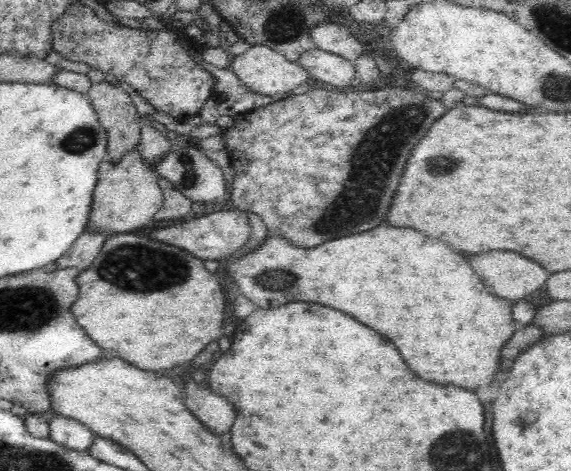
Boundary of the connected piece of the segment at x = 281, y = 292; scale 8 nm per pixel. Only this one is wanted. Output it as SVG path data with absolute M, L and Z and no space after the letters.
M378 225L366 233L352 233L310 249L296 247L288 238L269 233L251 250L230 259L226 271L239 292L258 307L270 309L290 301L314 301L350 313L388 337L410 369L428 381L462 385L464 389L490 383L498 367L500 349L514 335L512 303L490 293L468 259L450 251L442 241L426 239L408 227Z

